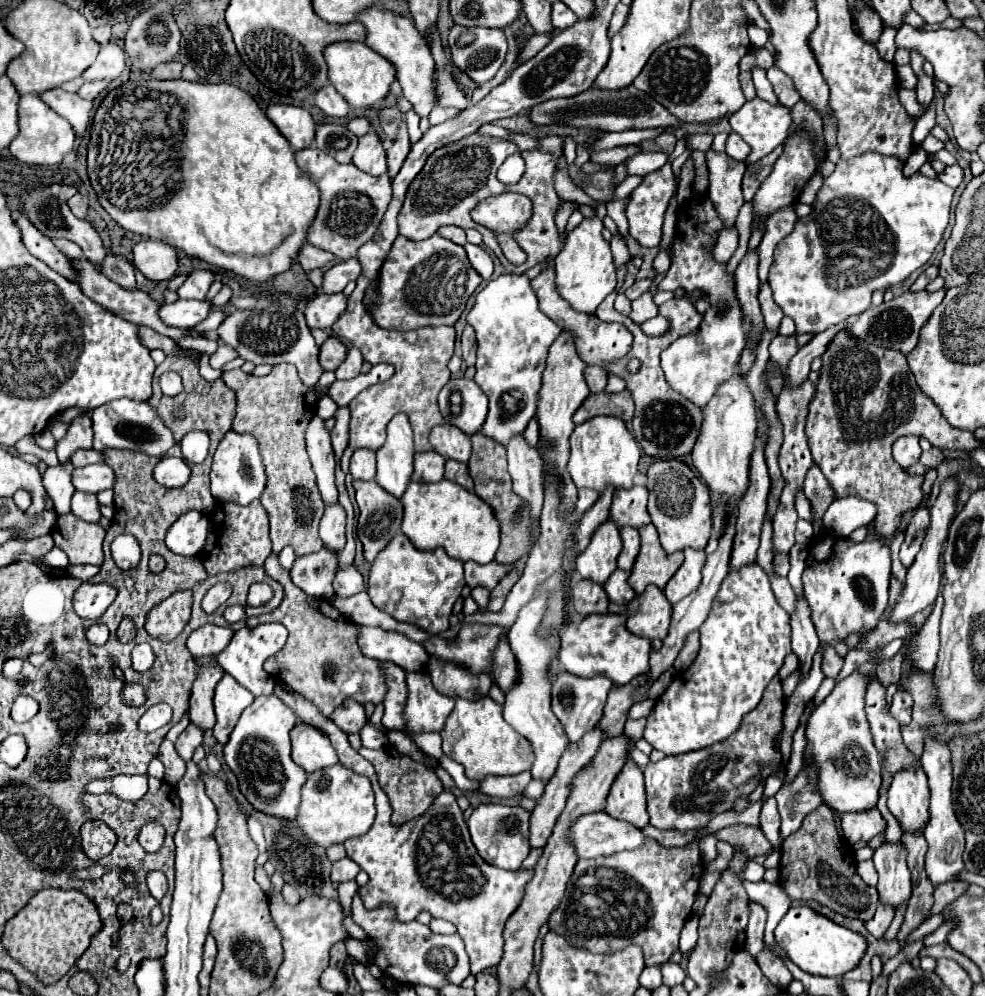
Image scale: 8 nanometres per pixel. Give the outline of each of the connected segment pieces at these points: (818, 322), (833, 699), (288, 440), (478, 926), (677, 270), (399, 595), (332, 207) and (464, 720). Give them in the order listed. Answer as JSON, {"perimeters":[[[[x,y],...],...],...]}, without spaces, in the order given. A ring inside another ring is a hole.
{"perimeters":[[[[867,152],[863,156],[855,156],[851,160],[839,160],[835,172],[823,180],[823,188],[819,190],[817,194],[817,200],[813,204],[813,212],[805,218],[805,220],[797,220],[793,232],[783,238],[777,248],[775,248],[775,260],[771,264],[771,272],[769,272],[769,286],[773,290],[773,300],[775,304],[783,310],[785,316],[793,318],[795,326],[797,326],[797,332],[803,334],[803,332],[821,332],[833,324],[839,324],[851,316],[859,316],[863,310],[869,308],[871,304],[871,294],[879,288],[889,288],[893,284],[899,284],[903,282],[905,278],[909,278],[911,272],[915,272],[917,268],[921,268],[933,254],[933,250],[937,248],[937,244],[941,242],[941,236],[949,224],[951,202],[953,200],[955,190],[939,179],[929,178],[923,176],[921,172],[913,174],[913,176],[903,176],[903,166],[905,162],[903,160],[895,160],[895,156],[883,156],[883,154],[877,154],[877,152]]],[[[867,662],[859,666],[849,678],[841,680],[833,692],[813,710],[807,720],[805,736],[805,760],[813,760],[819,766],[819,794],[823,804],[833,808],[837,814],[861,812],[877,804],[881,788],[881,764],[879,752],[871,740],[871,730],[863,712],[867,678],[865,674],[875,672],[877,664]]],[[[277,364],[261,378],[249,376],[243,370],[229,370],[221,378],[237,394],[233,430],[249,432],[259,440],[263,462],[267,466],[267,488],[261,496],[261,504],[269,512],[273,554],[279,554],[283,546],[293,546],[297,556],[321,550],[323,542],[319,540],[317,528],[323,516],[323,500],[305,450],[305,428],[317,408],[315,388],[307,388],[299,380],[293,364]]],[[[275,682],[273,692],[281,700],[285,700],[303,722],[313,724],[329,736],[343,766],[365,774],[373,784],[377,796],[375,822],[369,832],[355,840],[347,840],[345,844],[347,856],[369,874],[367,885],[358,889],[365,908],[373,910],[375,904],[379,906],[391,902],[396,906],[396,916],[400,922],[413,921],[420,912],[427,910],[433,918],[443,918],[457,926],[459,936],[463,938],[469,952],[473,974],[497,966],[503,956],[503,926],[521,904],[525,886],[533,876],[533,868],[501,870],[485,864],[471,842],[463,812],[455,802],[455,794],[449,790],[443,790],[423,816],[403,826],[391,824],[393,810],[387,794],[379,786],[377,772],[375,768],[371,768],[371,762],[367,762],[359,752],[351,748],[351,744],[347,742],[347,734],[339,732],[339,728],[327,716],[323,716],[309,700],[303,700],[299,692],[287,688],[287,684]]],[[[707,194],[689,198],[677,210],[675,240],[671,246],[671,268],[659,282],[657,290],[683,288],[685,292],[701,290],[711,304],[703,314],[703,322],[697,332],[675,340],[669,348],[661,352],[661,368],[667,376],[671,388],[689,398],[697,406],[705,406],[717,392],[717,384],[723,384],[735,374],[741,350],[745,348],[743,312],[735,298],[735,274],[729,274],[725,264],[713,260],[713,246],[719,232],[725,228],[723,220],[715,212]]],[[[399,532],[375,558],[369,570],[367,594],[379,610],[387,612],[399,622],[419,626],[429,634],[441,634],[449,628],[449,616],[455,600],[461,596],[465,586],[463,562],[449,558],[443,548],[423,552],[417,550],[411,540]]],[[[307,148],[297,152],[297,164],[305,170],[321,190],[321,206],[313,226],[307,232],[309,244],[335,254],[337,258],[357,258],[361,244],[371,240],[377,232],[379,222],[391,202],[391,180],[389,176],[371,176],[361,172],[355,164],[339,164],[319,148]]],[[[481,698],[477,702],[457,700],[451,716],[441,730],[443,736],[443,752],[451,760],[459,762],[465,768],[465,776],[469,780],[483,780],[489,774],[505,776],[505,774],[519,774],[529,770],[535,754],[531,752],[531,744],[527,744],[525,736],[519,736],[505,720],[503,720],[503,706],[495,700]]]]}

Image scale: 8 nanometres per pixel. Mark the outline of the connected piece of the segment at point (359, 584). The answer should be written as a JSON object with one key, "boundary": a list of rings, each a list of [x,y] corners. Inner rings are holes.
{"boundary":[[[349,566],[349,568],[341,568],[337,572],[333,588],[335,588],[337,596],[347,598],[351,594],[357,594],[357,592],[365,590],[365,582],[363,582],[363,576],[357,572],[357,568]]]}

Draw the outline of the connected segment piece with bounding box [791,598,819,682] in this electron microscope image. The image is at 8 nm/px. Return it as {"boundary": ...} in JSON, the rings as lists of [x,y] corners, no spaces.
{"boundary":[[[803,598],[797,600],[797,610],[791,616],[791,628],[793,628],[793,652],[799,658],[799,672],[801,672],[799,682],[801,682],[809,676],[813,654],[819,648],[819,638],[811,622],[811,608]]]}

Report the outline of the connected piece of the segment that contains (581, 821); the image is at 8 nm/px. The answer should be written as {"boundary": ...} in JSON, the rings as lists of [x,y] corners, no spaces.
{"boundary":[[[595,812],[577,818],[569,840],[579,858],[599,858],[641,848],[647,842],[647,836],[641,828],[627,824],[625,820],[615,820],[607,812]]]}

